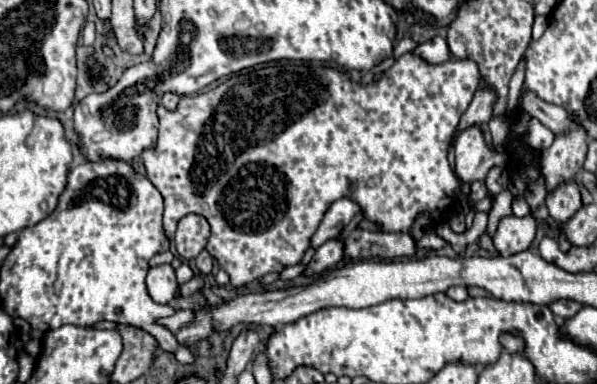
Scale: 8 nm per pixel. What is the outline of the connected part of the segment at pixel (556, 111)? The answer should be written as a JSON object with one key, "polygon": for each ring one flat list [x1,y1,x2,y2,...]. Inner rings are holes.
{"polygon":[[523,91,521,93,521,105,523,105,523,111,537,117,553,133,561,133,569,127,567,111,563,107,555,107,553,103,547,103,547,101,539,99,533,91]]}

